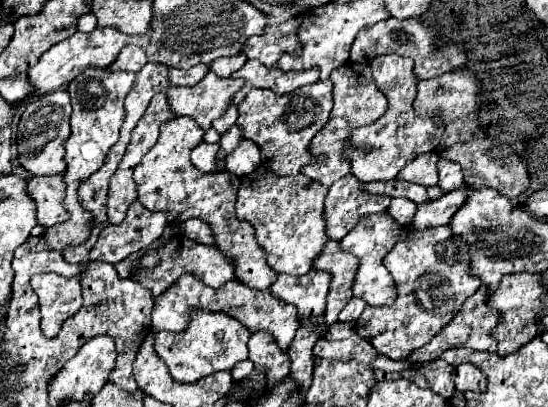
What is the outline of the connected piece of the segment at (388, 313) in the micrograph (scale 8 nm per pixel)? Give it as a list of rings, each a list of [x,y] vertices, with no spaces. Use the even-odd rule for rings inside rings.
[[[411,225],[405,227],[401,241],[385,257],[385,267],[395,279],[397,299],[391,307],[365,307],[359,321],[355,323],[355,329],[363,339],[371,341],[377,353],[395,361],[407,359],[415,349],[427,345],[435,337],[435,333],[439,333],[439,329],[443,329],[451,321],[451,317],[459,313],[463,301],[467,301],[467,297],[471,297],[481,287],[479,277],[471,273],[471,255],[467,253],[467,243],[453,235],[451,227],[437,227],[425,231],[417,231]]]

